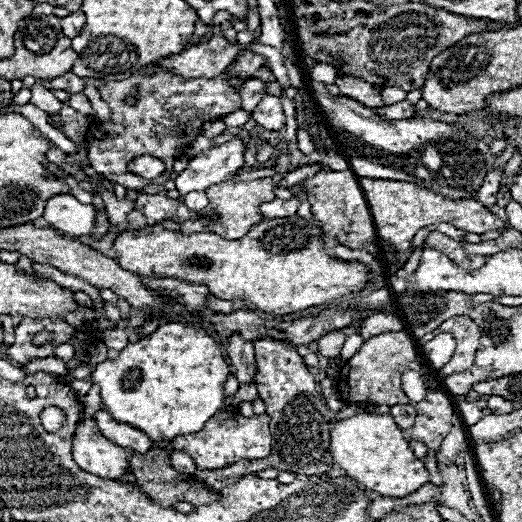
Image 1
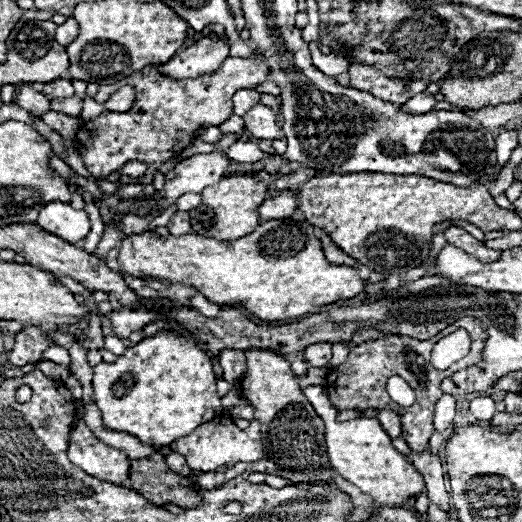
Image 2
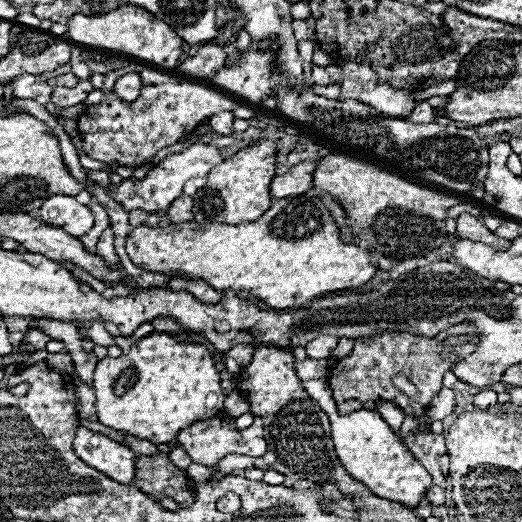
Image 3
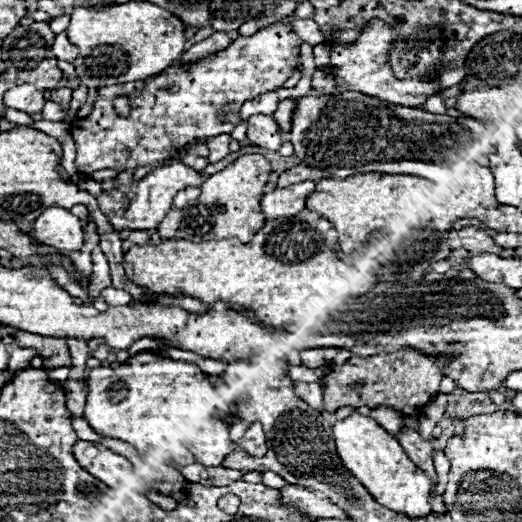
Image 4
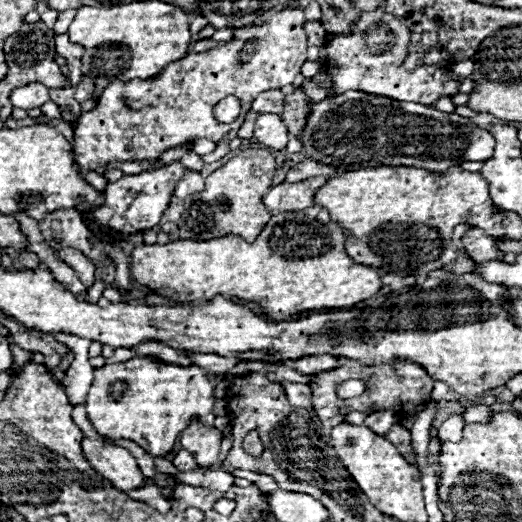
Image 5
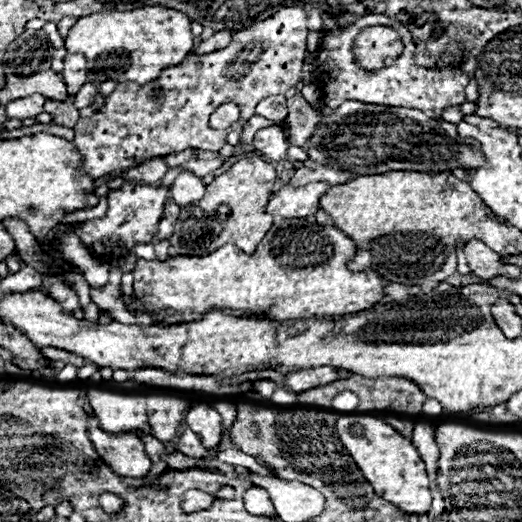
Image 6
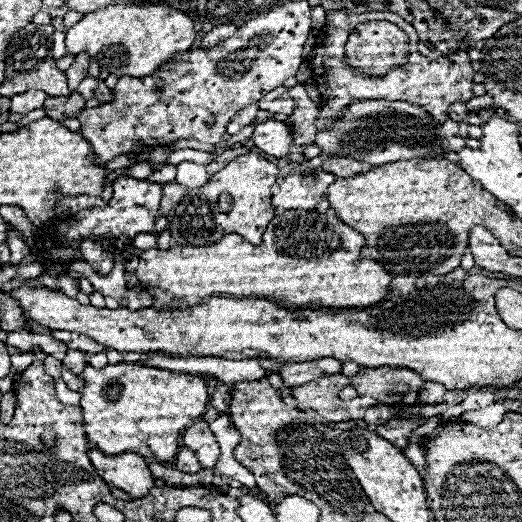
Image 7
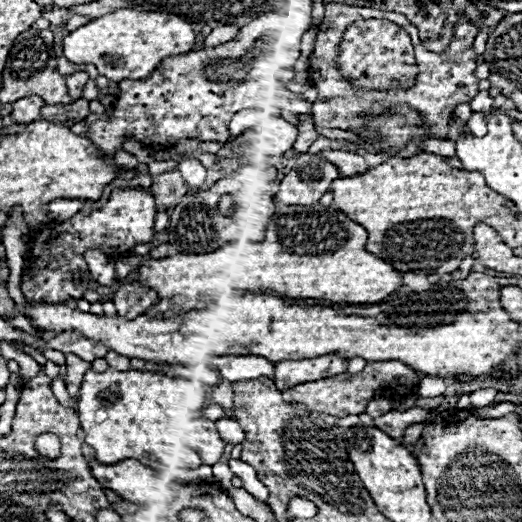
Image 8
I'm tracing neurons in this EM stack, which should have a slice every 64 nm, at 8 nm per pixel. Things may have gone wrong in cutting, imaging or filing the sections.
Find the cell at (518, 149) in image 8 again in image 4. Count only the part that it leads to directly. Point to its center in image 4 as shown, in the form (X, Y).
(519, 180)

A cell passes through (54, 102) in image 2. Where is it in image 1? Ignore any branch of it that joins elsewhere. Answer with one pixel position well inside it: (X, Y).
(79, 102)

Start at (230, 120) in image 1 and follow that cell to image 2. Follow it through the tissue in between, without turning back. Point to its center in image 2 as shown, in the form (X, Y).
(235, 125)

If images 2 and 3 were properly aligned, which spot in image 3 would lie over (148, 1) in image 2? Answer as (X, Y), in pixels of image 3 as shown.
(143, 13)

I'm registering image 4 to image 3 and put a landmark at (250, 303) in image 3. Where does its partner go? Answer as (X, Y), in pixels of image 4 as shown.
(242, 318)

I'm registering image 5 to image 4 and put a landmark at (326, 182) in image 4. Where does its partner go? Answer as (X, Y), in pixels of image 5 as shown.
(329, 179)

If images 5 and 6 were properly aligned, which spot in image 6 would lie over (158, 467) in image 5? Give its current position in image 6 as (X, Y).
(161, 450)

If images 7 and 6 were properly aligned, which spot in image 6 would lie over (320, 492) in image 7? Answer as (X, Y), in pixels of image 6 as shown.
(322, 482)

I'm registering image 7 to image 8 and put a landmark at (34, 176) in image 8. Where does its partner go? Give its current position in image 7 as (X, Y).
(35, 172)

